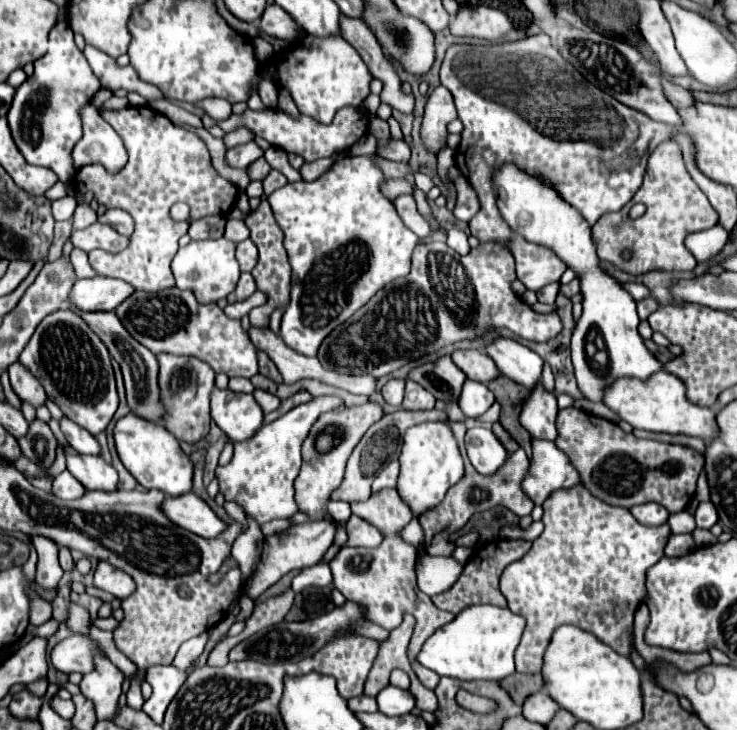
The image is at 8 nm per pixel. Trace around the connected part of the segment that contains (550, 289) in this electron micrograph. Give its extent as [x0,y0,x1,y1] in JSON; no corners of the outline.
[538,282,560,304]

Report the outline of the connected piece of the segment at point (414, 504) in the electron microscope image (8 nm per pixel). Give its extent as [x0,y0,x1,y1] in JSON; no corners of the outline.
[398,422,464,512]

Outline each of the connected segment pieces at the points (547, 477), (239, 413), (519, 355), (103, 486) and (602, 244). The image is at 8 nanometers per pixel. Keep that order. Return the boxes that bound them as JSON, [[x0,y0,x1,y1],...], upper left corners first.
[[522,440,578,504],[212,388,264,442],[486,338,544,390],[66,448,118,492],[592,140,718,276]]

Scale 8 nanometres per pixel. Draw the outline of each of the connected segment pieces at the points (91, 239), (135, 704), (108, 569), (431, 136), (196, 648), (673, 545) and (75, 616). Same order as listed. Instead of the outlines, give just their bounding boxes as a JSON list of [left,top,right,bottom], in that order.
[[70,224,128,252],[128,674,144,708],[94,562,134,598],[420,84,458,156],[172,632,209,670],[664,534,696,557],[66,602,90,636]]

